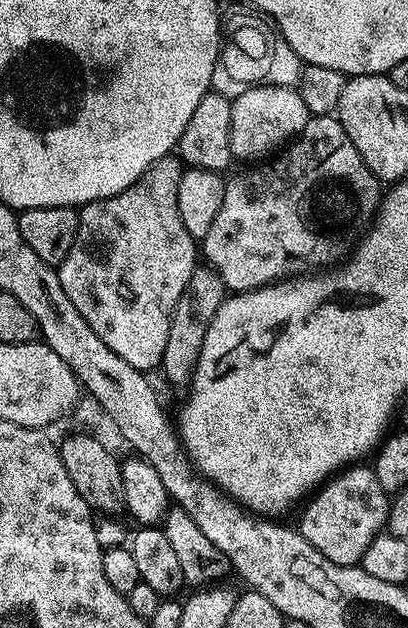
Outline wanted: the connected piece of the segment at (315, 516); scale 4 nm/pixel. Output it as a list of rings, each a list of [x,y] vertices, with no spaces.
[[[355,464],[329,479],[305,503],[300,532],[308,544],[328,556],[332,564],[357,566],[364,552],[368,552],[372,540],[383,533],[390,501],[384,488],[380,488],[373,469],[366,464]]]

